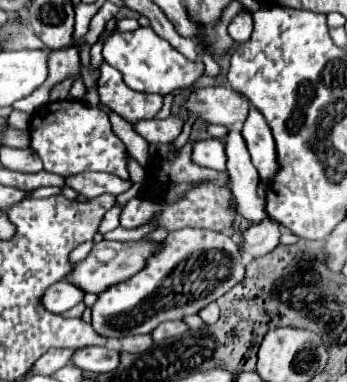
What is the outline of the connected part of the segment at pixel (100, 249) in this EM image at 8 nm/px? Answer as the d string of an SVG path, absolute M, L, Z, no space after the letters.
M138 240L138 242L100 242L94 246L90 256L82 262L78 262L72 270L70 276L66 276L68 282L74 282L74 286L82 288L84 292L94 292L100 294L112 284L118 284L122 280L128 280L132 274L140 272L146 266L146 260L158 252L160 242L150 242L150 240Z

